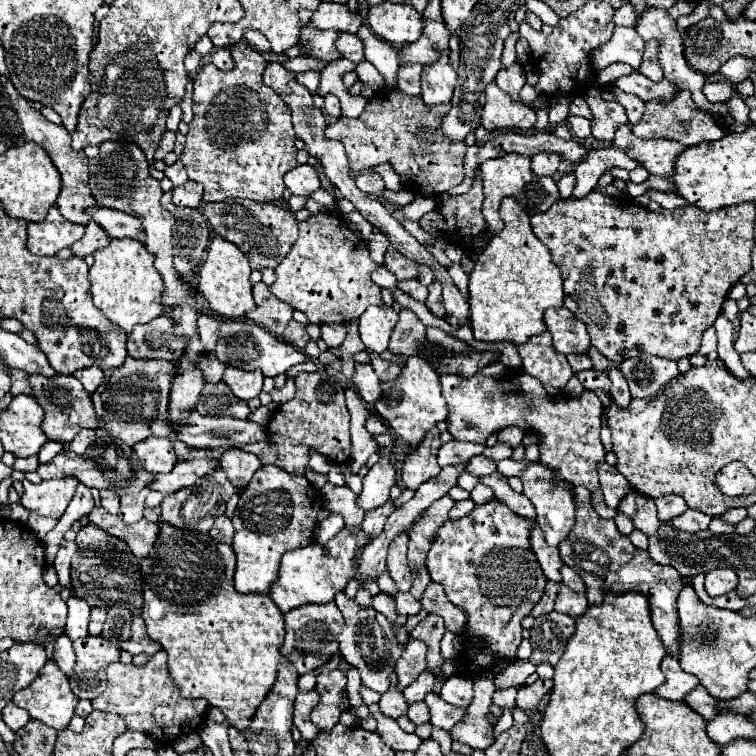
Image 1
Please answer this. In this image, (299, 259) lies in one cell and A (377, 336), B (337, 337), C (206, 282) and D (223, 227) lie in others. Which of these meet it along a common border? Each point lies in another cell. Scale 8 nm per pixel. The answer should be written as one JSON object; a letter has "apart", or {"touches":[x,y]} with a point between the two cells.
{"A":{"touches":[368,306]},"B":{"touches":[333,323]},"C":"apart","D":{"touches":[291,246]}}

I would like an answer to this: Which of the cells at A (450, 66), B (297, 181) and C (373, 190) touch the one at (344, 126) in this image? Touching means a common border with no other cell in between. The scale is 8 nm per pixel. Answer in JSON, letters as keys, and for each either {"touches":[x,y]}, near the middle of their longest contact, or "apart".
{"A":{"touches":[432,104]},"B":"apart","C":{"touches":[363,171]}}

